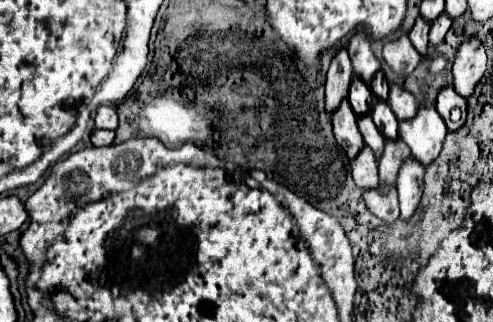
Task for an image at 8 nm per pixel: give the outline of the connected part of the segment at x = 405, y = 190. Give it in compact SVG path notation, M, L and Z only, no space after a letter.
M413 158L405 160L399 172L397 192L399 192L399 208L401 208L403 222L409 222L413 218L413 212L417 212L419 208L421 194L423 194L423 174L425 174L425 168Z

